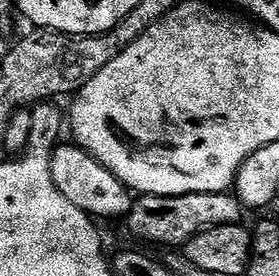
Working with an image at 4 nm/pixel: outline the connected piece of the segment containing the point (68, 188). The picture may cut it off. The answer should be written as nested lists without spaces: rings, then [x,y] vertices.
[[[58,144],[52,157],[49,158],[51,179],[55,179],[55,187],[59,187],[60,193],[66,199],[71,199],[71,203],[75,203],[75,207],[79,207],[79,211],[89,214],[94,219],[102,219],[101,217],[128,218],[135,200],[131,190],[114,173],[107,171],[107,167],[103,167],[103,163],[99,163],[99,159],[92,157],[80,145],[65,144]]]

